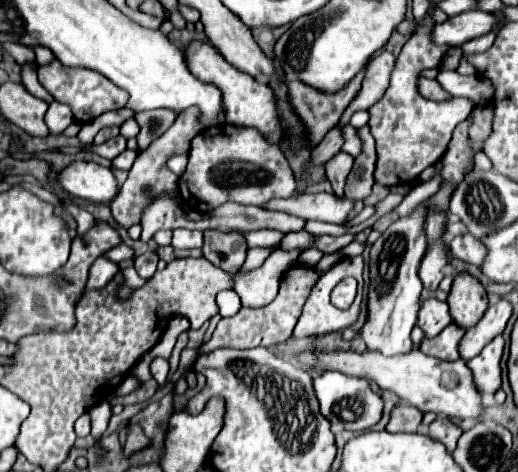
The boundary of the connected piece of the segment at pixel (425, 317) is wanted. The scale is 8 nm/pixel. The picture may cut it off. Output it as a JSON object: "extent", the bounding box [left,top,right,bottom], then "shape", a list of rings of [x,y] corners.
{"extent":[417,298,451,336],"shape":[[[427,298],[421,302],[421,310],[419,310],[419,320],[417,324],[421,326],[421,330],[425,332],[425,336],[437,336],[443,328],[447,328],[451,324],[451,316],[449,316],[449,308],[447,302],[441,302],[437,298]]]}

